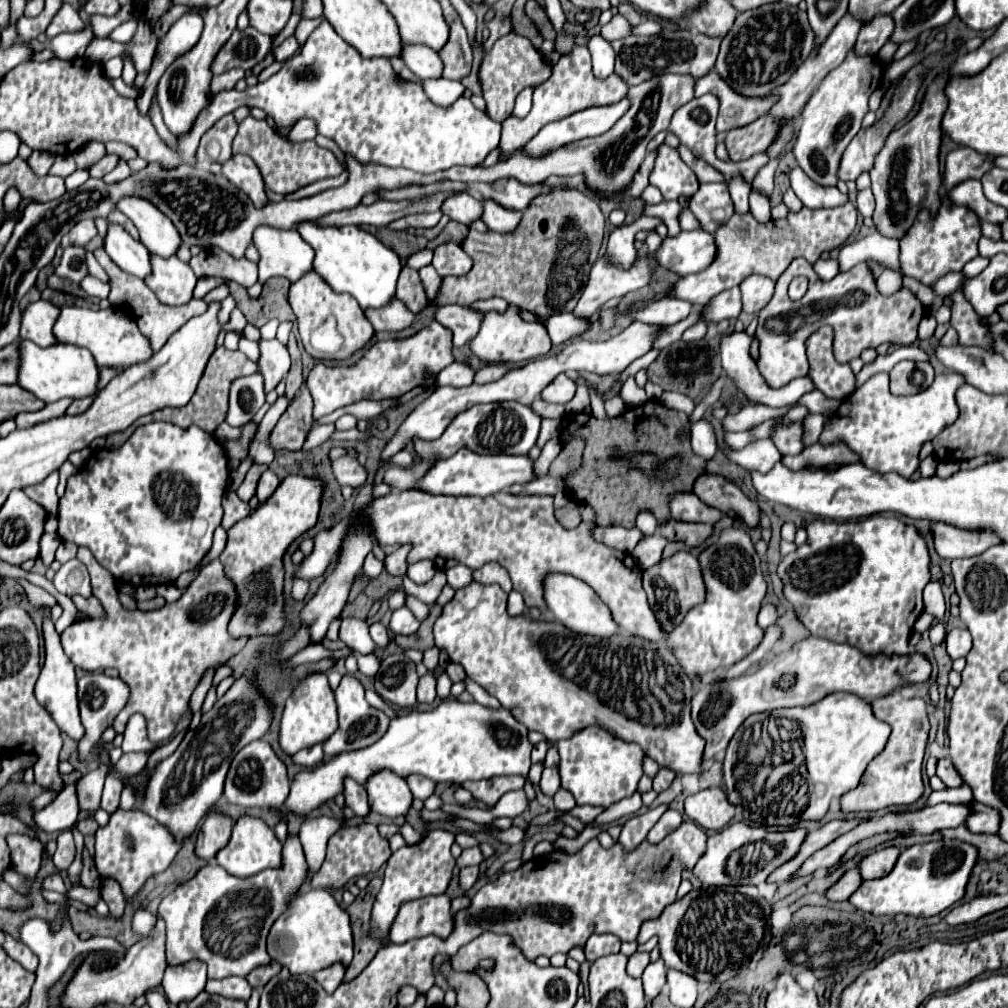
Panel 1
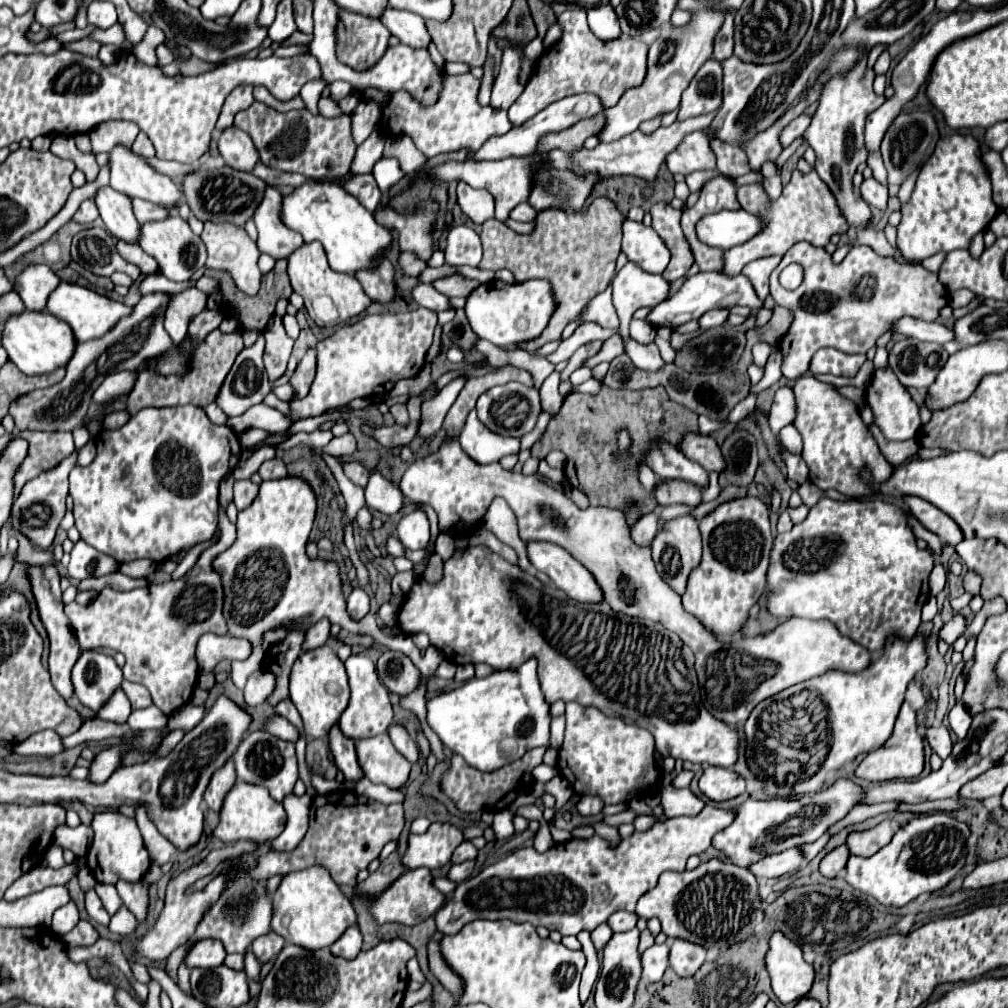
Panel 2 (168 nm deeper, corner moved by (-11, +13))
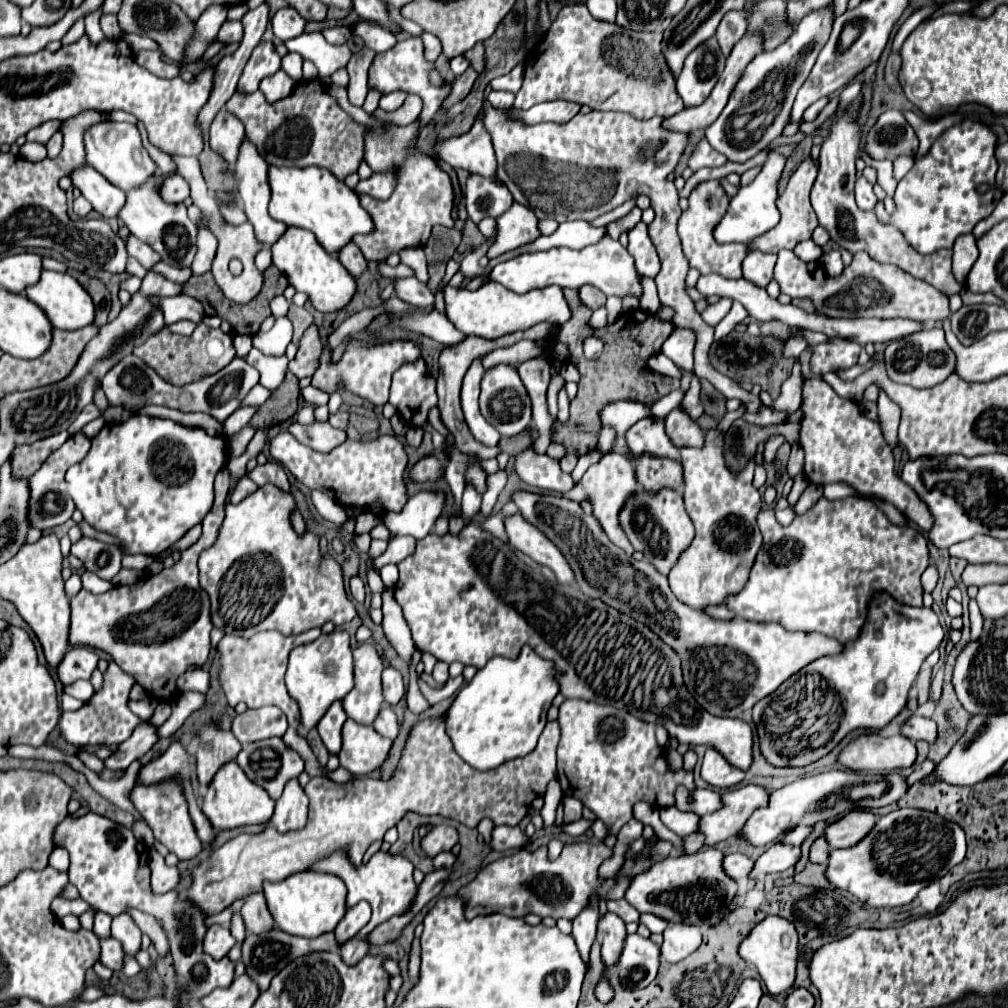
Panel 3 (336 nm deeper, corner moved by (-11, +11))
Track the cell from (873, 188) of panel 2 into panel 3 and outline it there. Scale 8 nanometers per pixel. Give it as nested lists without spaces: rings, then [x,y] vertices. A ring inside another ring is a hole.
[[[863,176],[855,182],[855,202],[863,210],[873,210],[873,206],[877,204],[877,196],[873,194],[873,186]]]

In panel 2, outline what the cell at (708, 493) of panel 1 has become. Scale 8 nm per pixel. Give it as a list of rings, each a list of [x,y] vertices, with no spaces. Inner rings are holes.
[[[687,434],[683,438],[683,444],[681,444],[681,452],[701,464],[707,472],[717,472],[721,474],[725,468],[727,468],[727,462],[721,454],[721,448],[717,446],[717,442],[711,438],[711,436],[703,436],[703,434]]]

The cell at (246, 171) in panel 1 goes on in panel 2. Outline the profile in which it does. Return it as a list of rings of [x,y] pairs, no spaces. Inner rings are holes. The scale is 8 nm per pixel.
[[[227,128],[219,138],[219,152],[227,166],[243,172],[251,172],[259,164],[259,152],[249,134],[239,128]]]

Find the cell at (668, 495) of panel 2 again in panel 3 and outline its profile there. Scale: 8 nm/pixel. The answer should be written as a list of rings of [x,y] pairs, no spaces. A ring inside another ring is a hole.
[[[637,454],[633,458],[633,466],[635,480],[649,492],[655,492],[659,488],[677,490],[683,484],[683,468],[677,460],[663,460],[659,456]]]

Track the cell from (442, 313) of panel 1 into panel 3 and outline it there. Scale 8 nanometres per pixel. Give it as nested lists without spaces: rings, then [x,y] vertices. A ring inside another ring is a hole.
[[[395,278],[393,280],[395,286],[395,294],[413,306],[421,306],[421,308],[429,308],[433,304],[433,294],[427,286],[423,286],[417,278]]]

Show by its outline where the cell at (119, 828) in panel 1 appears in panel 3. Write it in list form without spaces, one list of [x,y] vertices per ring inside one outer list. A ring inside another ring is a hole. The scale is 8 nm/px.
[[[87,812],[79,818],[65,816],[63,824],[55,828],[53,844],[67,848],[71,856],[69,880],[79,890],[85,902],[95,906],[99,912],[109,912],[111,916],[137,908],[161,922],[173,954],[175,972],[183,980],[191,996],[199,996],[199,990],[205,992],[221,986],[225,988],[233,982],[235,964],[227,956],[215,960],[203,952],[205,914],[191,900],[181,900],[177,890],[169,890],[167,894],[155,894],[151,890],[147,846],[139,842],[129,828],[95,812]]]

